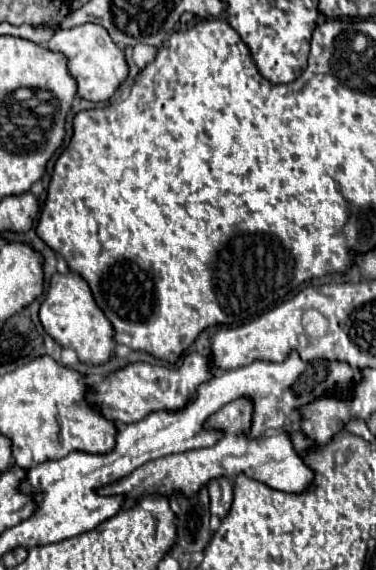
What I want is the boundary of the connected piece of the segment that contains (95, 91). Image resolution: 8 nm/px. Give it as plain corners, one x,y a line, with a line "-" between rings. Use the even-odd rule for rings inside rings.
85,23
71,29
61,29
53,35
47,47
67,57
69,73
77,81
77,95
87,101
107,101
127,77
127,61
123,57
123,49
109,39
101,25

